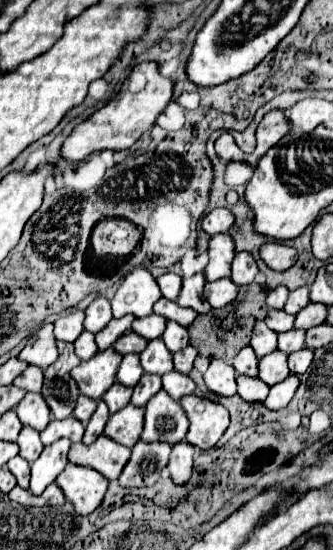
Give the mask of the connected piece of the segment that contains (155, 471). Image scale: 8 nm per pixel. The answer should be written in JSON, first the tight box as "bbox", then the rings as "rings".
{"bbox":[118,442,170,486],"rings":[[[138,442],[132,448],[132,456],[128,464],[124,466],[118,482],[120,486],[154,486],[160,478],[162,468],[168,464],[170,456],[170,444],[168,442]]]}

